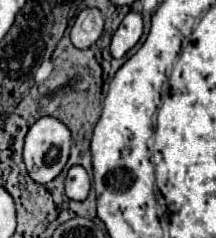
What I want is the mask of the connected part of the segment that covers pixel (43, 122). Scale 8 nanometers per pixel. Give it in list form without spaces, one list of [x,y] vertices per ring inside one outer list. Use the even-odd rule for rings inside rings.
[[[51,116],[37,120],[25,138],[23,160],[29,176],[39,184],[47,184],[59,176],[67,164],[69,146],[71,132],[63,122]]]

